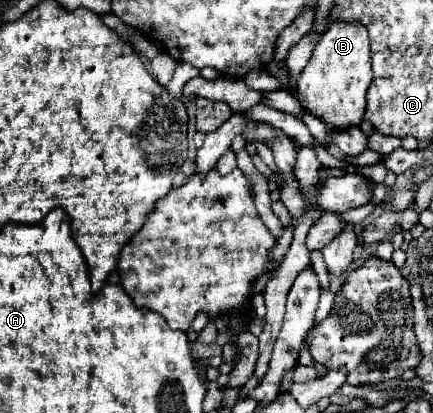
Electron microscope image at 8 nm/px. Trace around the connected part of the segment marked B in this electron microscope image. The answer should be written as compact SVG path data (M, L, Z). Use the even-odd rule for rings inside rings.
M333 20L323 38L313 48L311 60L297 78L299 102L309 112L319 116L329 128L341 130L347 126L359 126L365 112L365 94L371 84L371 52L369 36L359 22Z

